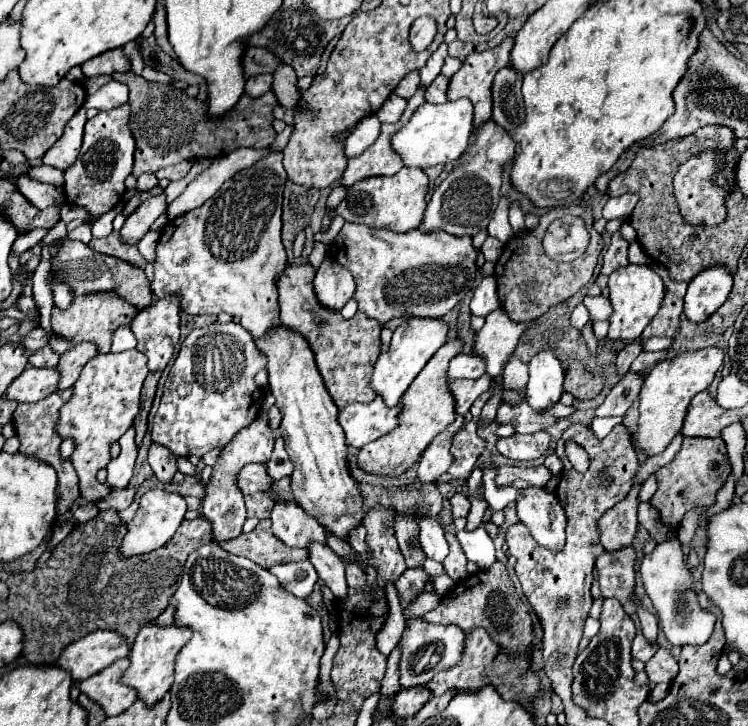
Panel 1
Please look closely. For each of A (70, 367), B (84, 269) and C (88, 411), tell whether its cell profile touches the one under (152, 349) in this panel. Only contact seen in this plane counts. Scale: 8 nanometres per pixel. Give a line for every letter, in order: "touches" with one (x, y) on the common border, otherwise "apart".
A: apart
B: touches (144, 308)
C: touches (145, 359)

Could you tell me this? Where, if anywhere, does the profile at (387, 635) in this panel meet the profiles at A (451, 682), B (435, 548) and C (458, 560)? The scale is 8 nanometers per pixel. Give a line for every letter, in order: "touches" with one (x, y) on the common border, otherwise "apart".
A: apart
B: apart
C: apart

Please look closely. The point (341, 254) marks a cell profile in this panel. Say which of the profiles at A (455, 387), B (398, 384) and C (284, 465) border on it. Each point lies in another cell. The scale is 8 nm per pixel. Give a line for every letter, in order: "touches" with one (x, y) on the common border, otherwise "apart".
A: apart
B: touches (422, 317)
C: apart

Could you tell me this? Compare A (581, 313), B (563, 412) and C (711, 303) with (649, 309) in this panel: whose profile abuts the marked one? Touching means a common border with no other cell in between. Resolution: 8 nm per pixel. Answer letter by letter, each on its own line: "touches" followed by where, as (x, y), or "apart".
A: apart
B: apart
C: apart

